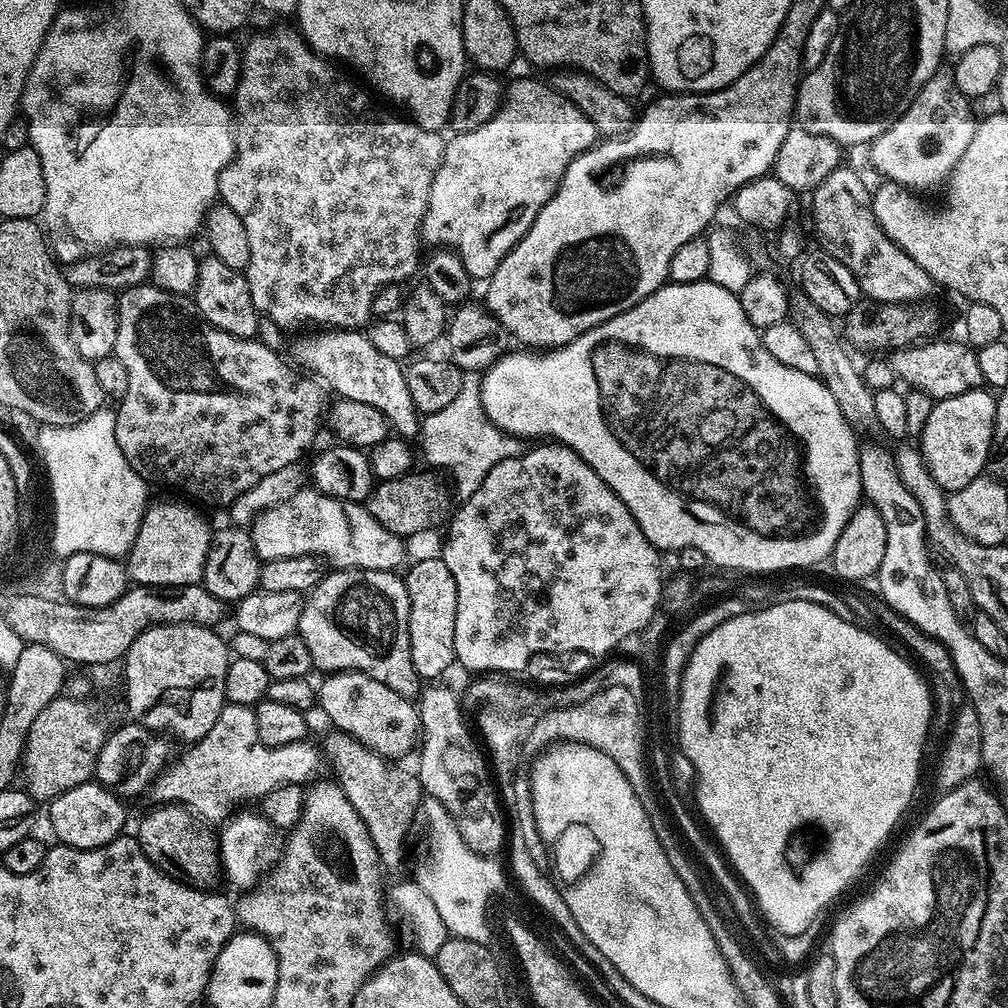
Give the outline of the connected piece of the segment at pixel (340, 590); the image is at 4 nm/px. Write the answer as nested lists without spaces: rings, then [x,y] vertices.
[[[342,568],[332,570],[327,573],[322,581],[307,593],[304,609],[300,615],[300,627],[298,629],[299,636],[306,642],[307,648],[310,650],[310,658],[313,665],[317,669],[321,668],[321,673],[331,674],[333,672],[364,672],[370,678],[374,678],[378,682],[382,682],[386,686],[390,686],[390,690],[394,690],[398,694],[409,698],[416,698],[421,695],[422,681],[420,675],[414,670],[414,662],[410,654],[410,630],[408,629],[408,615],[410,614],[410,602],[408,601],[408,585],[403,579],[396,577],[395,571],[383,572],[382,570],[370,570],[369,568]]]

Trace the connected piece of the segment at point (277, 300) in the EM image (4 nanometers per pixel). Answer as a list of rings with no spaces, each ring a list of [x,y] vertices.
[[[295,27],[272,28],[269,32],[254,37],[242,48],[240,81],[234,93],[236,152],[220,172],[218,196],[225,205],[238,214],[242,225],[246,228],[250,240],[250,260],[246,275],[250,286],[250,298],[257,313],[261,317],[269,316],[280,328],[288,328],[291,324],[298,324],[302,320],[314,320],[320,323],[317,325],[327,326],[332,330],[363,329],[373,319],[372,303],[381,288],[399,285],[401,283],[399,280],[408,280],[415,272],[417,275],[422,264],[420,223],[426,214],[434,174],[442,162],[445,137],[440,132],[418,126],[411,118],[405,118],[403,115],[391,116],[386,109],[375,108],[371,98],[354,81],[347,80],[335,67],[339,68],[319,52],[315,52]]]

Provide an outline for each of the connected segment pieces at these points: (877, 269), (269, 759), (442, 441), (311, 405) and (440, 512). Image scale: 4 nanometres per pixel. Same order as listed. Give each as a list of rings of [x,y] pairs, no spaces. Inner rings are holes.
[[[847,166],[834,169],[817,188],[812,189],[810,199],[812,224],[820,239],[819,247],[838,258],[838,262],[854,274],[867,299],[880,300],[883,304],[920,302],[934,288],[934,282],[916,265],[914,258],[884,233],[872,209],[872,192],[854,169]]]
[[[225,703],[218,722],[210,726],[208,733],[185,748],[188,749],[177,760],[175,757],[157,773],[150,793],[157,805],[181,805],[212,826],[223,825],[237,809],[247,805],[247,800],[259,801],[282,784],[303,785],[304,780],[311,781],[317,775],[316,767],[322,764],[321,753],[308,742],[277,748],[258,742],[252,708],[229,703]]]
[[[464,372],[462,390],[442,410],[427,413],[423,417],[418,433],[420,448],[424,456],[435,469],[446,468],[452,474],[451,483],[454,492],[461,501],[468,500],[478,486],[490,474],[490,470],[498,462],[511,456],[518,456],[522,451],[521,441],[515,435],[509,435],[499,425],[489,420],[484,412],[480,397],[481,377],[475,372]]]
[[[151,282],[136,284],[133,288],[123,289],[118,296],[116,309],[116,351],[122,366],[126,366],[126,375],[130,377],[130,386],[126,386],[126,394],[118,401],[116,413],[116,441],[132,469],[149,485],[165,484],[168,488],[177,488],[204,504],[224,504],[230,506],[240,495],[261,482],[268,474],[301,459],[304,451],[312,444],[316,431],[320,428],[320,415],[325,415],[324,392],[319,379],[297,370],[287,359],[283,360],[268,344],[263,344],[260,338],[235,336],[229,332],[218,330],[212,324],[204,321],[199,312],[193,310],[191,299],[182,298],[178,293],[157,288]]]
[[[413,470],[402,478],[379,481],[373,487],[372,493],[368,495],[366,501],[368,513],[390,534],[409,538],[408,536],[416,536],[419,532],[428,532],[431,528],[438,527],[440,523],[441,527],[449,519],[454,508],[449,485],[447,483],[444,485],[435,476],[437,475],[435,471],[428,471],[430,472]],[[448,492],[450,497],[448,497]]]

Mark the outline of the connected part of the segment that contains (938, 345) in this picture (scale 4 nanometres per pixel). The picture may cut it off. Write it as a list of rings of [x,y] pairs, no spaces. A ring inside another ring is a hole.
[[[933,339],[919,346],[909,346],[893,351],[890,356],[894,371],[909,387],[925,392],[933,401],[945,400],[958,394],[966,394],[975,388],[984,388],[982,369],[978,366],[977,349],[967,342]]]

